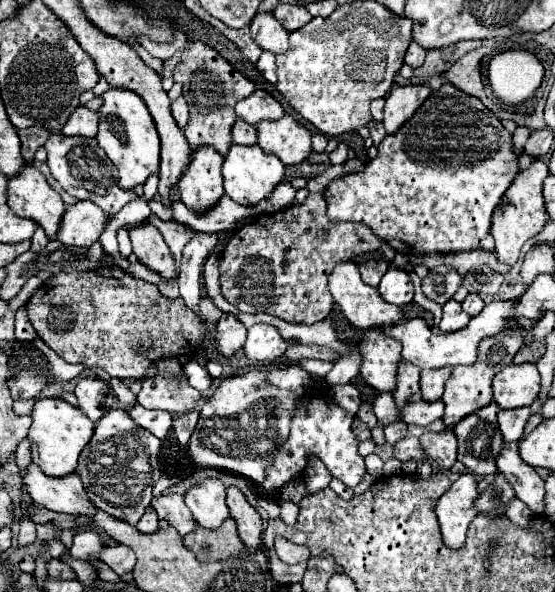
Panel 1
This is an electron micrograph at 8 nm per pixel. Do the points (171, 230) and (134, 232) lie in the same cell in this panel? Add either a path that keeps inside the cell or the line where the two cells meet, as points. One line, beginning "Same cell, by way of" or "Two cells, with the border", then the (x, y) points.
Two cells, with the border (146, 220), (150, 224), (155, 225), (161, 232), (165, 243), (169, 246), (174, 257), (174, 264), (177, 270)

